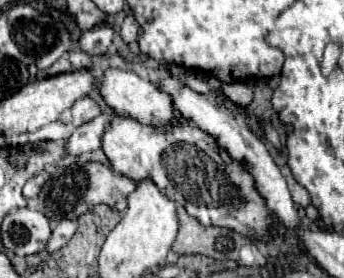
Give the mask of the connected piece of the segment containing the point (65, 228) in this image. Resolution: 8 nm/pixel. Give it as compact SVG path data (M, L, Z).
M63 219L55 229L53 229L53 233L51 233L51 237L49 237L49 243L47 243L47 251L49 253L53 253L53 251L59 251L71 237L73 237L73 233L75 233L75 229L77 229L77 221L69 221L69 219Z

